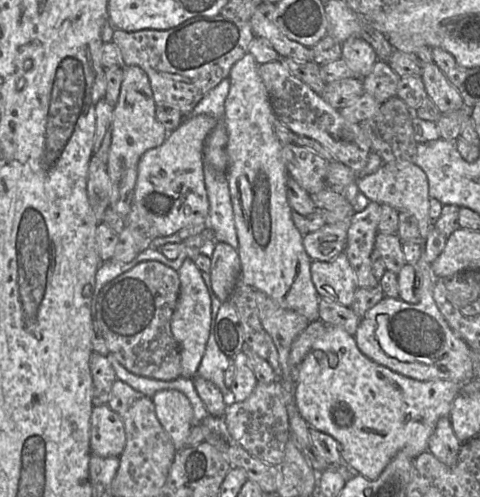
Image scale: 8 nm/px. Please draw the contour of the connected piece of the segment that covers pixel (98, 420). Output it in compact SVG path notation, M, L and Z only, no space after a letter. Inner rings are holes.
M108 405L95 406L91 415L91 454L119 457L126 445L123 420Z

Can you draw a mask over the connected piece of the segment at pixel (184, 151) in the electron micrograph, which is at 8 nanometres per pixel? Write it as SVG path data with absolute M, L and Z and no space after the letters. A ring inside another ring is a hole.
M206 114L185 117L183 123L168 134L162 145L141 156L134 188L134 207L154 227L158 236L172 236L183 228L205 224L209 213L209 200L204 180L204 146L206 138L219 121L220 119Z

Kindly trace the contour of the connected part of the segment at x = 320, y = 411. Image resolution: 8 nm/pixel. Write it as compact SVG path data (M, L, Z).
M327 325L324 334L318 338L312 350L303 358L302 362L294 368L293 376L295 380L293 398L300 415L310 427L335 438L341 447L341 458L359 475L370 480L378 478L399 451L404 451L409 454L412 459L422 452L428 451L429 438L433 434L438 420L442 417L449 416L452 402L461 394L463 385L463 383L449 380L419 381L394 372L364 355L358 348L354 336L335 325Z

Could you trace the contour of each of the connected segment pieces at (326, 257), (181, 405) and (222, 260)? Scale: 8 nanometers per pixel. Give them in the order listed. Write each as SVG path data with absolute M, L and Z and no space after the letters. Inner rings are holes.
M348 222L326 224L315 232L303 235L303 246L312 261L329 262L344 252Z
M160 390L151 399L159 422L178 452L185 446L191 427L195 424L189 399L176 390Z
M217 242L211 258L209 273L203 273L210 291L221 301L226 301L239 282L241 263L237 249Z

